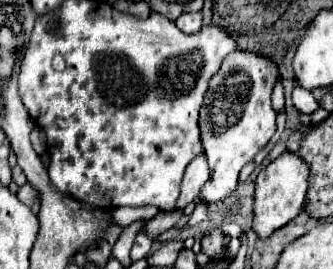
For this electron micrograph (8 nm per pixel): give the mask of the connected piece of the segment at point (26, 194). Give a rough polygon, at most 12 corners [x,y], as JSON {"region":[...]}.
{"region":[[19,188],[17,198],[39,212],[39,194],[35,188]]}

